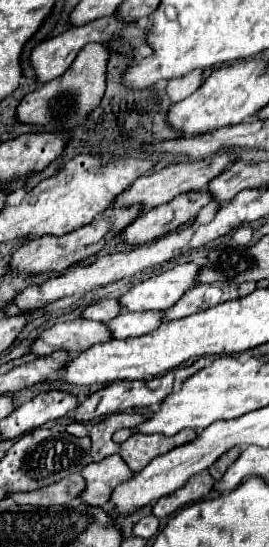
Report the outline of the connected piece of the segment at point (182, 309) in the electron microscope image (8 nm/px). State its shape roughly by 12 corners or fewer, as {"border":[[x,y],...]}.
{"border":[[206,287],[188,289],[186,297],[166,309],[164,319],[182,319],[208,309]]}

